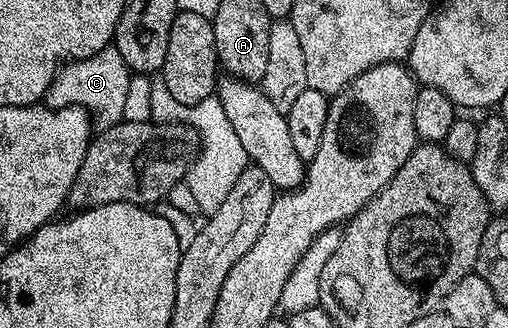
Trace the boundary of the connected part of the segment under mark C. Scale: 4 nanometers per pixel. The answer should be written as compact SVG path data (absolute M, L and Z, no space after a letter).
M108 46L83 60L63 63L57 76L50 83L44 103L48 108L84 108L90 113L93 123L99 129L105 130L121 120L150 120L152 84L149 75L132 75L124 58L120 58L120 50Z

